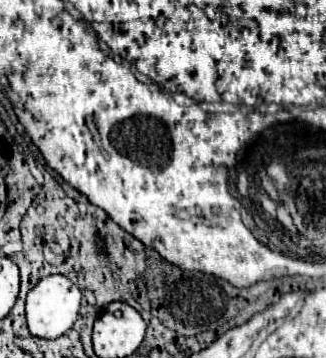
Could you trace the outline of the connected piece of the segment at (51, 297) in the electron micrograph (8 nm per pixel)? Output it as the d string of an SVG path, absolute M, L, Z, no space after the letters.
M62 274L46 276L28 292L28 298L26 298L28 330L32 336L46 338L46 340L54 340L58 336L64 336L68 330L72 330L72 326L78 318L78 310L80 310L78 286Z

